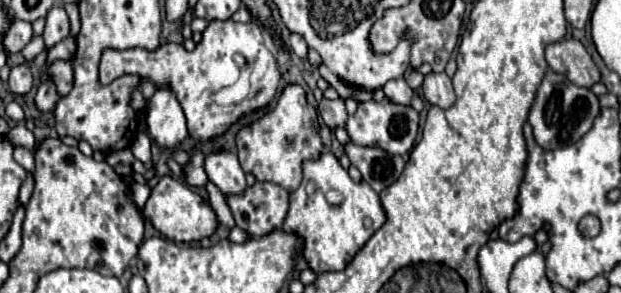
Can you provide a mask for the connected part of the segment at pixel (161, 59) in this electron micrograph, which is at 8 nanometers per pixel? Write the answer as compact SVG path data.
M211 20L201 34L195 50L187 52L181 44L161 44L157 50L131 48L123 52L105 50L99 62L99 84L107 86L123 74L135 74L141 82L151 80L157 88L169 88L187 118L189 134L195 140L211 140L229 130L251 108L263 108L275 98L279 70L271 52L263 44L261 28L255 22L239 24L233 20Z

